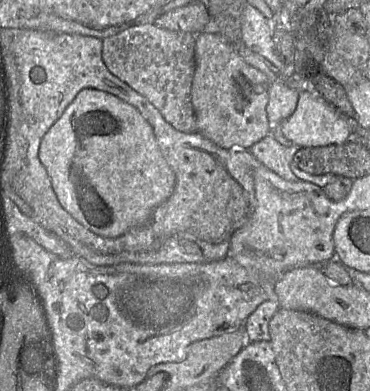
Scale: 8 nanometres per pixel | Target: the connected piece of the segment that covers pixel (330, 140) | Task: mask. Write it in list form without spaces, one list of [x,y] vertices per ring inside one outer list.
[[[309,87],[299,92],[297,107],[294,113],[279,124],[283,135],[296,147],[308,148],[343,144],[351,140],[351,126],[345,115],[342,115],[331,104],[326,102]]]

